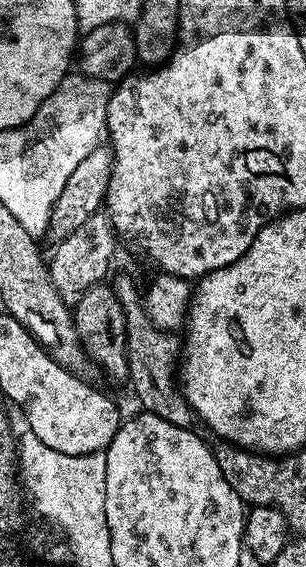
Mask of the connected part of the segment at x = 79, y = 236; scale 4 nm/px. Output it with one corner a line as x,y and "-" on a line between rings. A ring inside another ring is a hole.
101,210
52,248
52,258
50,256
47,261
49,277
65,303
75,306
88,290
105,279
103,276
116,256
116,240
118,233
112,226
112,220
107,211

